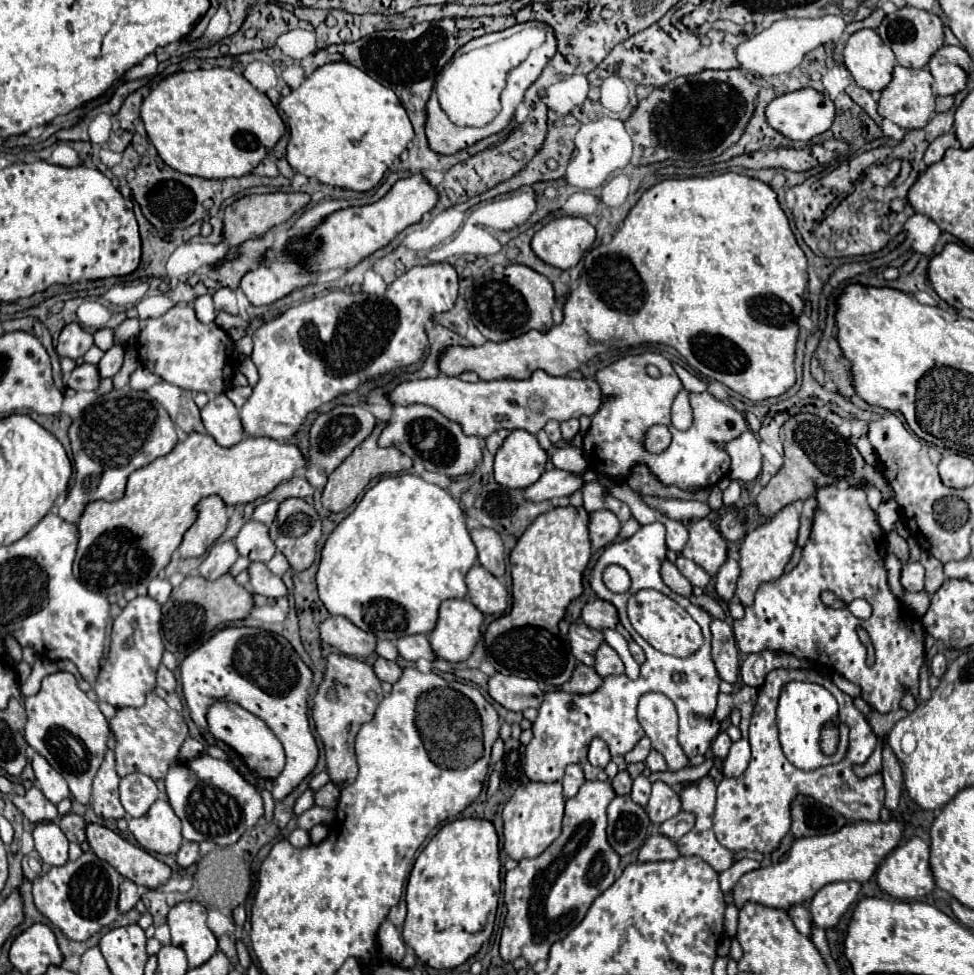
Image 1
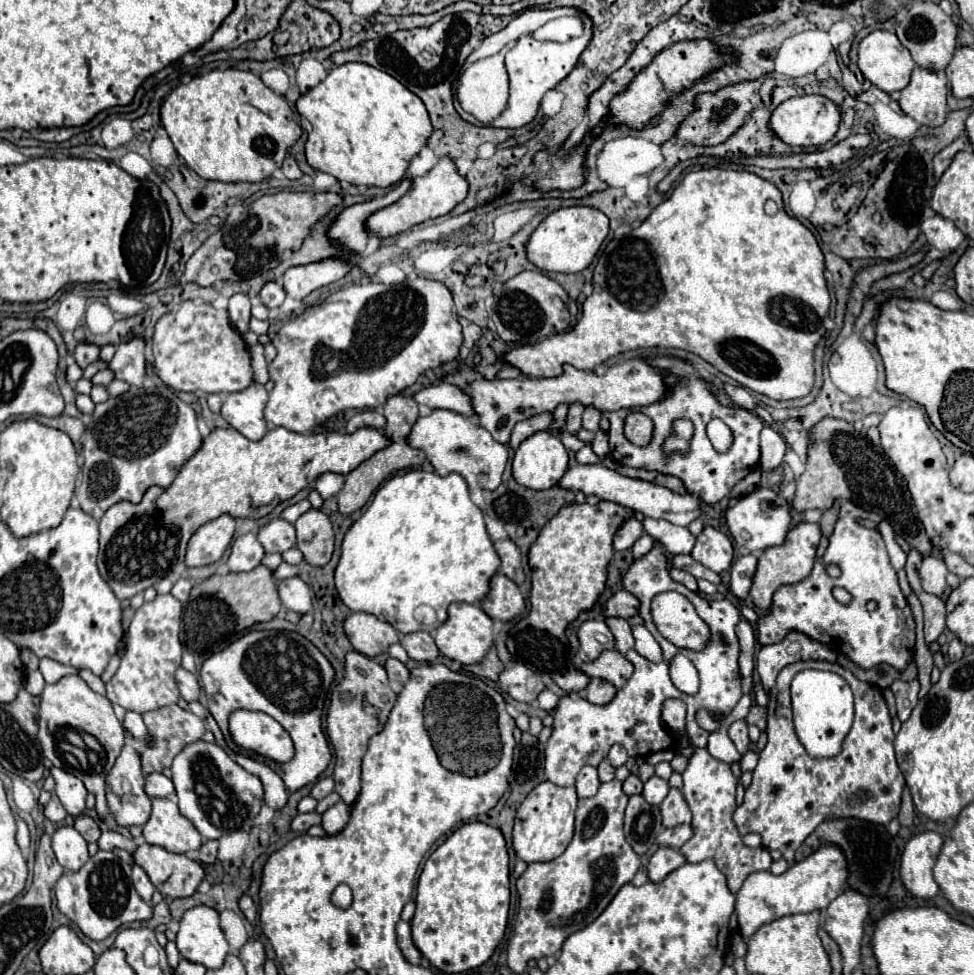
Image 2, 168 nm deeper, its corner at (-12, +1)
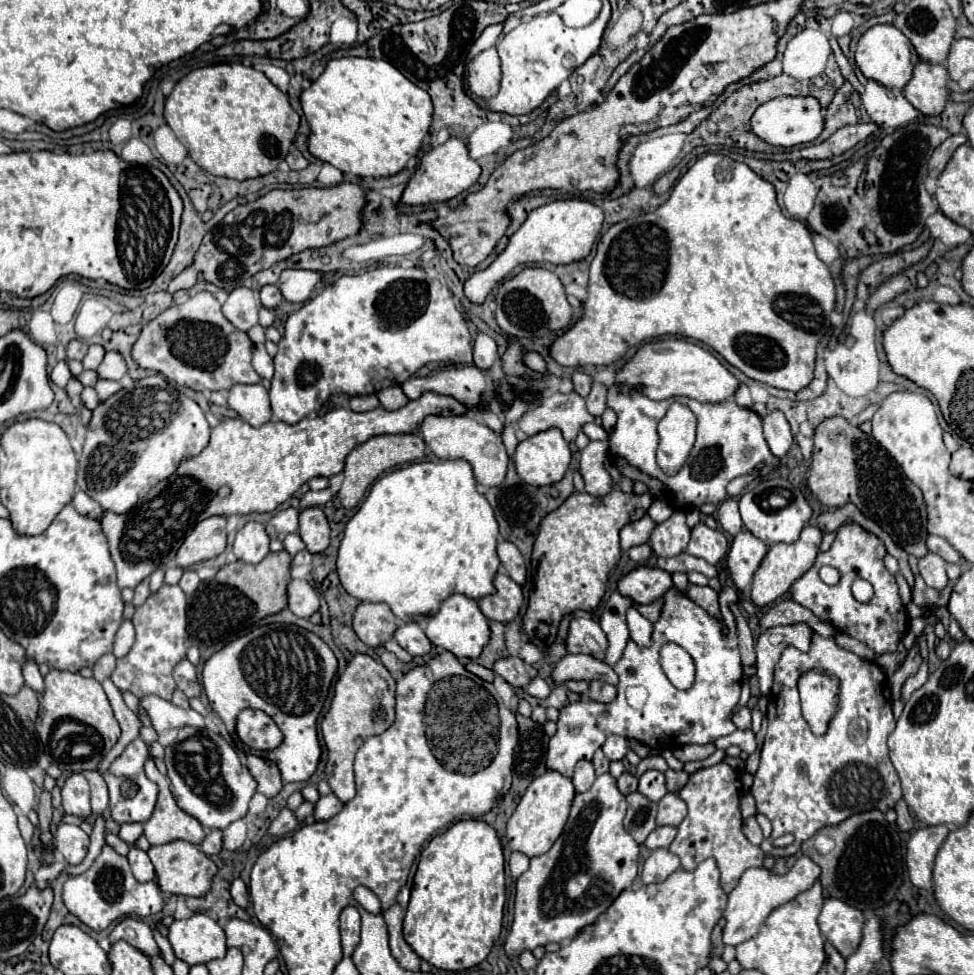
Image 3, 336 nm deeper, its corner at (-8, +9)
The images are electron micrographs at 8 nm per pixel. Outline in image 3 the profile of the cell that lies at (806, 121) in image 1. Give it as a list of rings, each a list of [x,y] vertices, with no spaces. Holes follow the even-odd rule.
[[[775,97],[757,107],[751,117],[753,133],[769,145],[795,147],[811,143],[823,131],[823,109],[815,97]]]

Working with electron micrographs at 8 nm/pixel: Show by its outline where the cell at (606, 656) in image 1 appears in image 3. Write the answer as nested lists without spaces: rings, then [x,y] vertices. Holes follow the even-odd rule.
[[[565,655],[551,671],[551,679],[555,685],[565,685],[567,681],[605,681],[617,685],[615,671],[599,659],[591,659],[591,655]]]

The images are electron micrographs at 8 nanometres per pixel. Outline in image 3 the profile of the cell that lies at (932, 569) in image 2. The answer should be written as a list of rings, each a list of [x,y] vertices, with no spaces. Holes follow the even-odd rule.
[[[927,553],[925,557],[919,559],[919,573],[923,581],[933,589],[943,589],[947,585],[949,579],[945,573],[945,567],[947,567],[947,561],[935,553]]]

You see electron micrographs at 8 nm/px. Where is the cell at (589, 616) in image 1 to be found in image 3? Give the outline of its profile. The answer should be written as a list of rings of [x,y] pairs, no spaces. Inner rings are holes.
[[[637,567],[619,581],[619,591],[635,603],[653,603],[673,587],[671,575],[659,567]]]

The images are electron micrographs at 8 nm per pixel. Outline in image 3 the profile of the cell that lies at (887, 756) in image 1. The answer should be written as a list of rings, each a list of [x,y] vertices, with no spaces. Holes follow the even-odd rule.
[[[901,799],[897,805],[895,805],[895,813],[897,813],[897,825],[901,831],[911,831],[913,829],[913,817],[909,815],[909,809],[905,805],[905,801]]]

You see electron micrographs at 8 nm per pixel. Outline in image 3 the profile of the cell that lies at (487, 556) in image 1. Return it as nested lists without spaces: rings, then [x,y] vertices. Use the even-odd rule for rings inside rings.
[[[501,541],[497,545],[497,553],[499,553],[499,559],[501,559],[501,565],[503,565],[503,571],[519,585],[525,583],[527,579],[527,567],[525,567],[525,559],[521,555],[521,551],[513,545],[513,543],[507,543],[507,541]]]

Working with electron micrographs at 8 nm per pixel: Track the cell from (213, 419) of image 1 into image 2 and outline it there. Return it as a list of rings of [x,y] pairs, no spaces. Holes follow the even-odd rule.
[[[261,383],[227,395],[221,407],[223,419],[251,441],[259,441],[267,433],[267,421],[263,417],[263,407],[267,401],[267,391]]]

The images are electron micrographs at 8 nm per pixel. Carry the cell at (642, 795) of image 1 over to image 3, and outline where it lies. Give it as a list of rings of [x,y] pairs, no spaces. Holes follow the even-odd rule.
[[[645,771],[639,777],[639,793],[651,801],[659,801],[667,793],[665,775],[661,771]]]

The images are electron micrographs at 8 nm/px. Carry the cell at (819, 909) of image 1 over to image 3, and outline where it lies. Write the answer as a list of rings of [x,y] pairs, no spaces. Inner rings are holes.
[[[827,899],[819,915],[821,933],[843,957],[849,957],[859,947],[863,925],[863,913],[847,907],[847,903],[839,903],[839,899]]]

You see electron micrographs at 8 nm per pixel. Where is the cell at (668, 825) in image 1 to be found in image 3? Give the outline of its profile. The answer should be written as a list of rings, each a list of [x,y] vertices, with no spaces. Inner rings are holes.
[[[657,827],[651,831],[651,835],[645,839],[645,847],[649,849],[659,849],[659,847],[669,847],[673,837],[677,835],[675,827]]]

